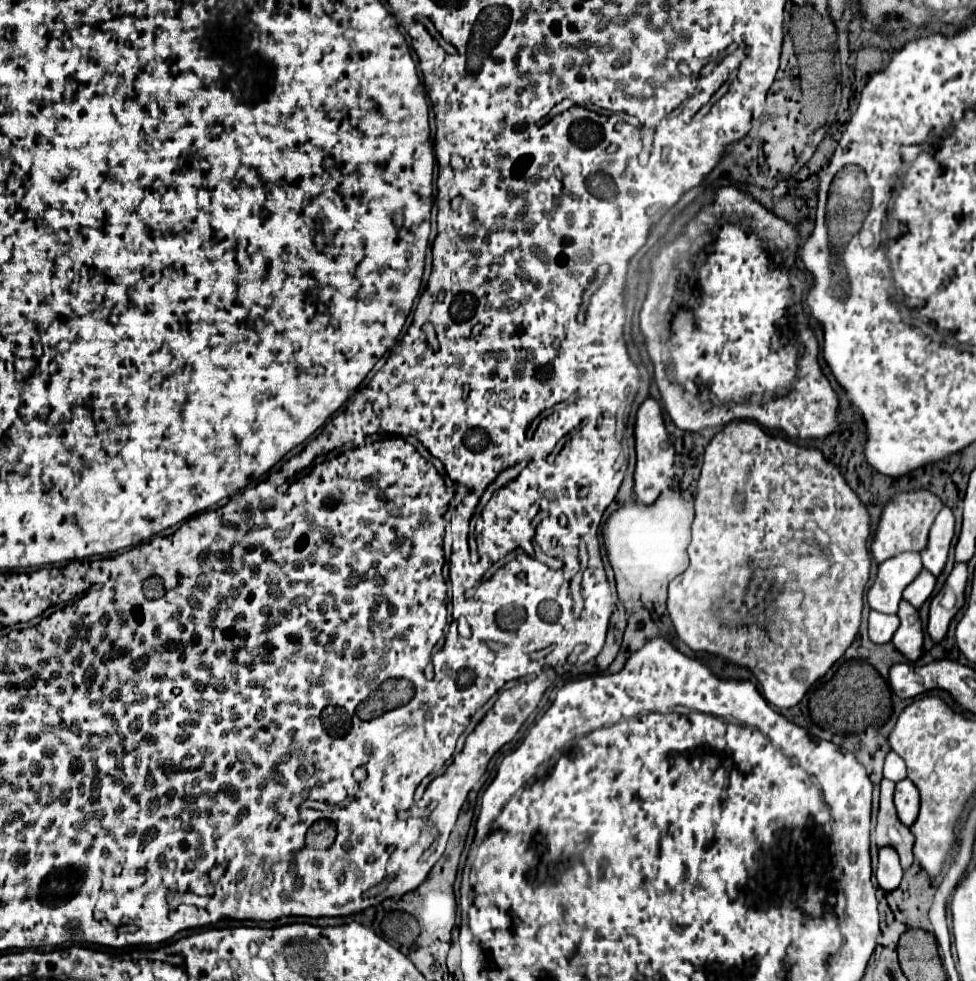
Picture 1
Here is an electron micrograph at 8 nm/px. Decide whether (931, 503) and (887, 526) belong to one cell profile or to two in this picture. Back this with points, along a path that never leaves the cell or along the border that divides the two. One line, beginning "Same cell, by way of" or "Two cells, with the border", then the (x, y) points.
Same cell, by way of (918, 514), (886, 523)

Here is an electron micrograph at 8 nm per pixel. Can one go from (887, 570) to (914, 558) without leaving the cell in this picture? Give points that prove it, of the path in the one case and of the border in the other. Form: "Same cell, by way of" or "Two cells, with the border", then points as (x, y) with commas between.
Same cell, by way of (897, 562)

